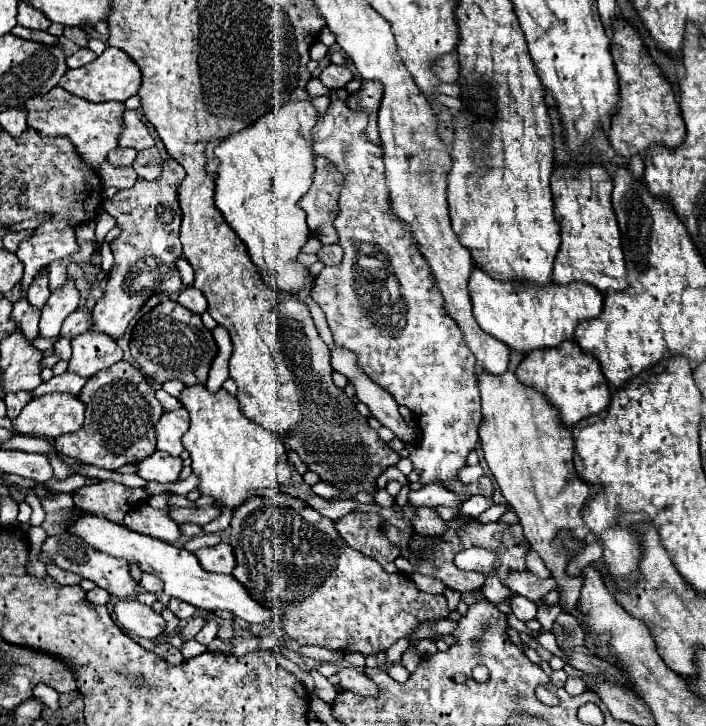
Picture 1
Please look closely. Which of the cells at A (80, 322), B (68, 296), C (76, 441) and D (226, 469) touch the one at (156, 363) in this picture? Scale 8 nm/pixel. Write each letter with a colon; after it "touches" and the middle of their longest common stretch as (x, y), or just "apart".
A: apart
B: apart
C: touches (140, 370)
D: touches (195, 384)

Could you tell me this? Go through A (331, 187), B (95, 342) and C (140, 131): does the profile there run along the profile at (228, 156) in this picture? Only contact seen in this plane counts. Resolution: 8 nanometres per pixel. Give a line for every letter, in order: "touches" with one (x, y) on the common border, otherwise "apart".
A: touches (305, 194)
B: apart
C: apart

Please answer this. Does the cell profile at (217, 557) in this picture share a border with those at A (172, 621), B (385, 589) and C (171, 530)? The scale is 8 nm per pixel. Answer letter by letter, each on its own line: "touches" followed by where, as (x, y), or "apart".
A: apart
B: touches (234, 557)
C: apart

